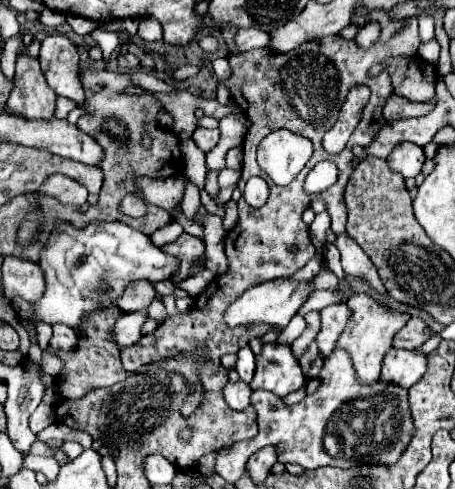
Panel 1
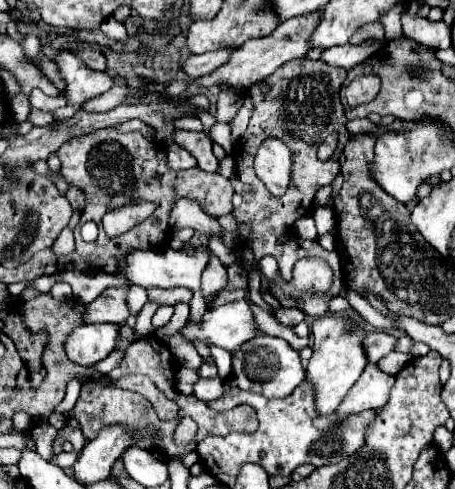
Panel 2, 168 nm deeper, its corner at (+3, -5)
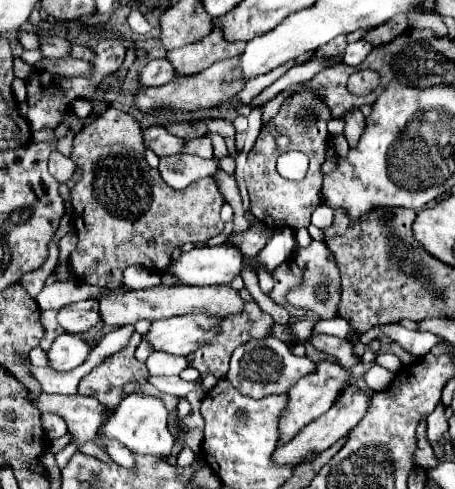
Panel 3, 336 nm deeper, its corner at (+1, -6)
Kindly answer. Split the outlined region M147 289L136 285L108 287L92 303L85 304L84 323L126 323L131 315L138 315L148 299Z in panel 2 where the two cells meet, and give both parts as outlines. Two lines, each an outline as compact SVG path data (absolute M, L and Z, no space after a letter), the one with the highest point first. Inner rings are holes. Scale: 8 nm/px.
M129 285L105 288L92 303L85 304L84 323L126 323L131 316L127 293Z
M129 285L129 293L127 293L127 305L129 305L129 312L131 315L138 315L138 313L143 309L148 299L147 289L139 287L136 285Z

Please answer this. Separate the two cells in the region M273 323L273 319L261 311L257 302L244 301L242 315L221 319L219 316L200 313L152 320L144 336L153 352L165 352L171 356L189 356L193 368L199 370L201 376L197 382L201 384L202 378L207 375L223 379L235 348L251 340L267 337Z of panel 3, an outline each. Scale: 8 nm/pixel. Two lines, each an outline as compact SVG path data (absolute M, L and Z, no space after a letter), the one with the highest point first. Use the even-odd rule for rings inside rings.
M244 301L242 315L233 315L221 319L216 337L212 337L212 341L202 344L200 348L189 356L193 368L199 370L199 374L201 375L197 382L201 384L202 378L205 378L207 375L215 376L217 379L223 379L225 374L227 374L230 366L230 358L235 348L251 340L267 337L273 323L273 319L266 312L261 311L257 302Z
M187 314L152 320L144 335L153 352L190 356L202 344L216 337L221 318L208 314Z

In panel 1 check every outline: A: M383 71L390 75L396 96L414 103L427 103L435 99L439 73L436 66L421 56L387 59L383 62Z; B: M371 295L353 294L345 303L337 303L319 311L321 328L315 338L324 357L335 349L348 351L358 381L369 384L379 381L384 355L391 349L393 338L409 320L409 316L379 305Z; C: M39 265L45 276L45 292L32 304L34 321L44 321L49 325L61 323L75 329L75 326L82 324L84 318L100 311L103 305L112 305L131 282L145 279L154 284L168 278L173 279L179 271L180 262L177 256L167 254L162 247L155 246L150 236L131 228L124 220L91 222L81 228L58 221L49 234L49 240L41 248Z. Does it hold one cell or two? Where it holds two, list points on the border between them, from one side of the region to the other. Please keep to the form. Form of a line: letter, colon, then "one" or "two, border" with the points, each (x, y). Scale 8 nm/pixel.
A: one
B: two, border (345, 302), (345, 306), (350, 311), (350, 316), (337, 337), (334, 345), (335, 348)
C: one

